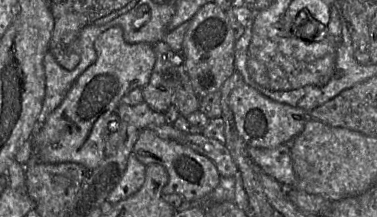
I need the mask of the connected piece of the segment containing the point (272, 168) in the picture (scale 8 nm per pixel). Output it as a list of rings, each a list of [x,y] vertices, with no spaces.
[[[291,143],[271,149],[249,147],[252,160],[263,172],[276,179],[283,186],[295,187],[297,176],[291,152]]]

